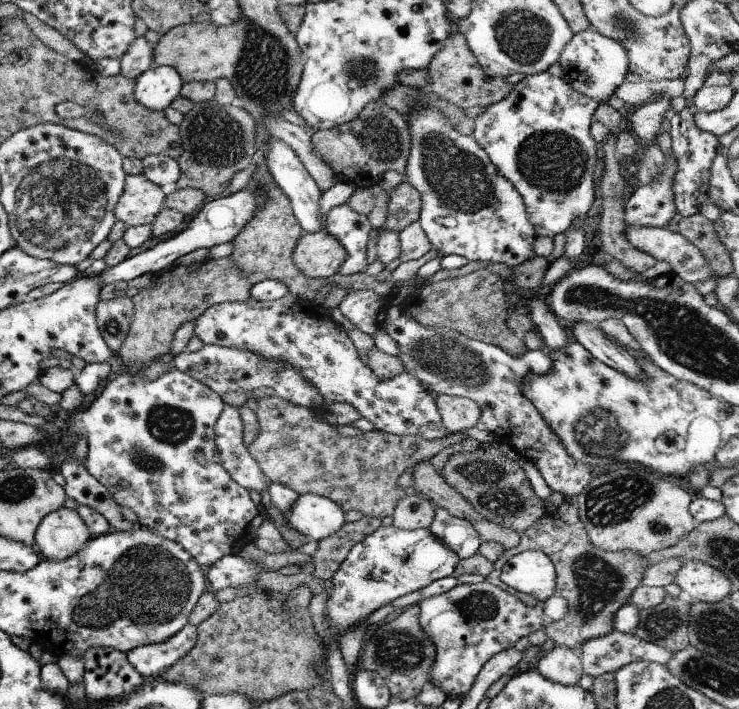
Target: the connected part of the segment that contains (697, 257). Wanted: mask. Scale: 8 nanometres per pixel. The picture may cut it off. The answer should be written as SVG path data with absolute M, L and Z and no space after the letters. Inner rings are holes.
M624 226L623 236L633 248L653 256L657 262L667 262L671 266L673 274L677 274L683 282L694 285L714 277L705 258L701 256L701 252L697 248L693 248L693 244L689 244L685 237L669 227L637 226L637 228L631 228L631 226Z

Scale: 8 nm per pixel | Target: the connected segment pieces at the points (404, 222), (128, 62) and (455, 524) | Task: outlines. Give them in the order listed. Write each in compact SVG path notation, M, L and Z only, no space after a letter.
M401 182L389 194L385 229L399 233L410 223L416 222L420 214L420 195L407 182Z
M144 36L135 37L118 59L120 73L127 79L135 79L152 66L152 44Z
M436 506L434 518L427 530L447 546L458 560L470 558L481 544L477 532L465 520L450 516Z

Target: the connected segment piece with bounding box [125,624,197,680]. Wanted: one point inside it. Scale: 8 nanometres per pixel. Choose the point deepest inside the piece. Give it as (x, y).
(151, 661)

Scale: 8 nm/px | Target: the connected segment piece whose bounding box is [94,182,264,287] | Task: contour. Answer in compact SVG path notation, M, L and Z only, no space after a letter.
M249 182L249 186L239 190L239 192L225 194L223 198L215 198L215 200L211 200L211 202L204 205L201 210L195 213L195 217L187 224L185 230L171 235L166 240L161 240L161 242L155 244L155 246L148 250L144 250L144 252L139 252L139 254L135 254L131 258L128 257L115 267L107 267L94 276L94 282L104 287L113 282L131 281L146 273L159 273L160 271L169 269L177 258L189 252L200 248L209 249L214 245L230 242L250 220L256 206L262 206L263 203L264 195L259 193L256 187L253 190L253 185Z

